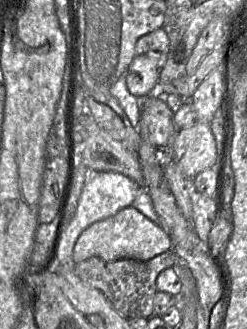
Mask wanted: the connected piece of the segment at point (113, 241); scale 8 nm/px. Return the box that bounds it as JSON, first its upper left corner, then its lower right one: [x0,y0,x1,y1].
[73,205,172,264]

